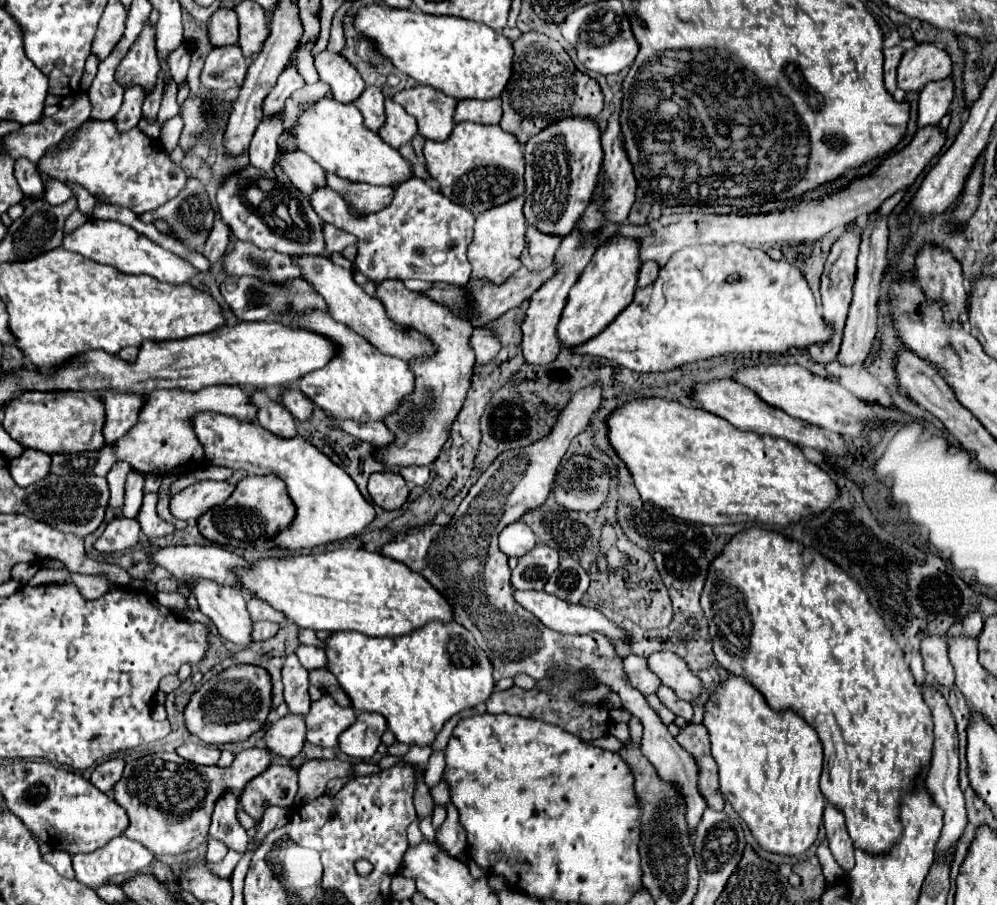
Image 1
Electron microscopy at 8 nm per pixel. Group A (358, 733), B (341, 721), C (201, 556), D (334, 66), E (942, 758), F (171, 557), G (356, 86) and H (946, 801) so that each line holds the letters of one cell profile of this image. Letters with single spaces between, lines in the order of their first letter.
A
B
C F
D G
E H

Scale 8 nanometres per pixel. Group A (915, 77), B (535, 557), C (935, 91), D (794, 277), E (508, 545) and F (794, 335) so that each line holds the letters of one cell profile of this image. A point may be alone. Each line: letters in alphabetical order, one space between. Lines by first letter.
A
B
C
D F
E

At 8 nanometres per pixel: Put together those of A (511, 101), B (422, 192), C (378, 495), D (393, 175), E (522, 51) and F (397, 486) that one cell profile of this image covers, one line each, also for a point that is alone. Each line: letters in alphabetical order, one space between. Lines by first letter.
A E
B
C F
D

